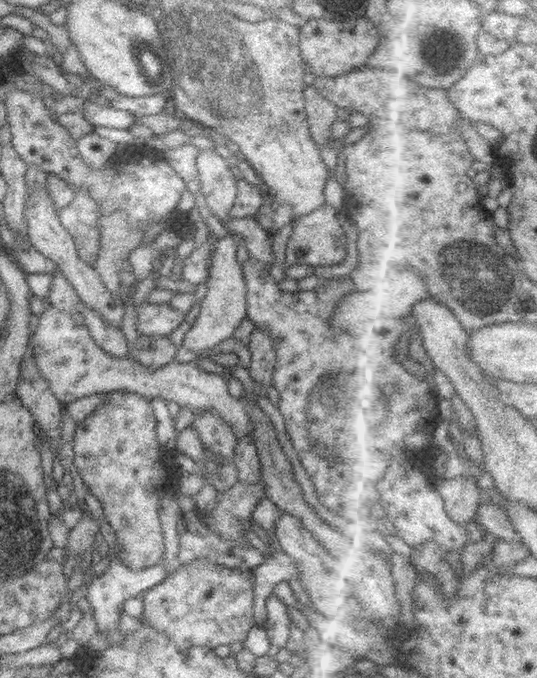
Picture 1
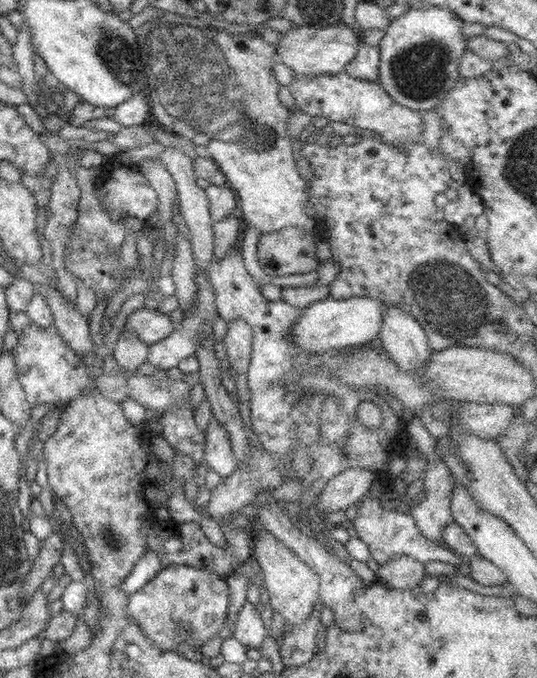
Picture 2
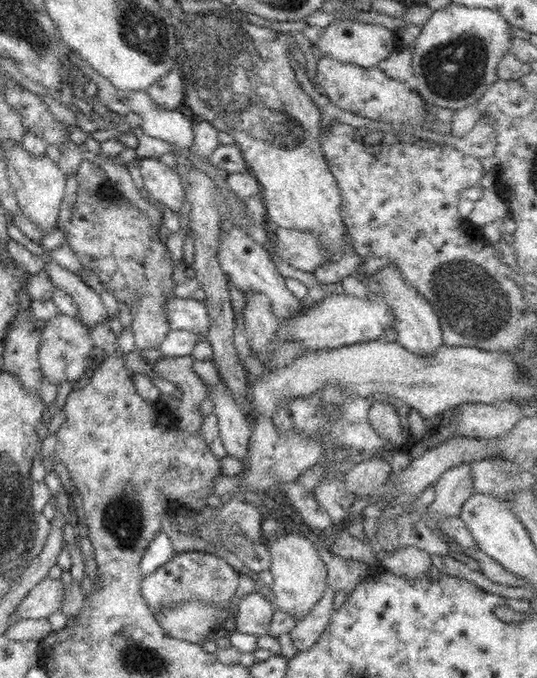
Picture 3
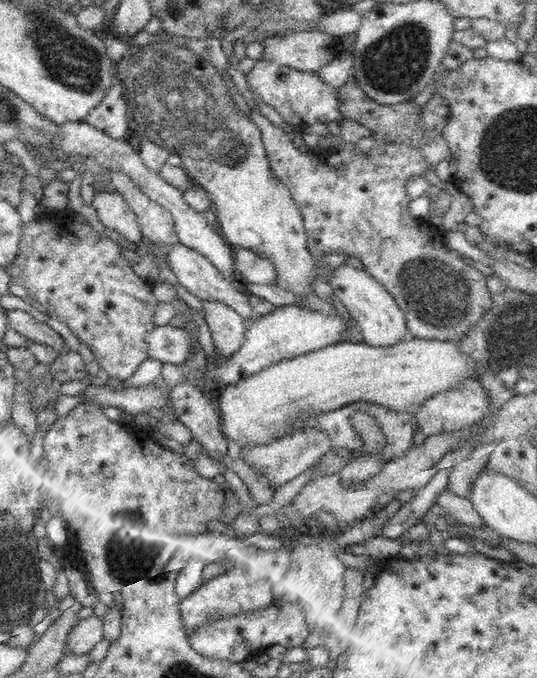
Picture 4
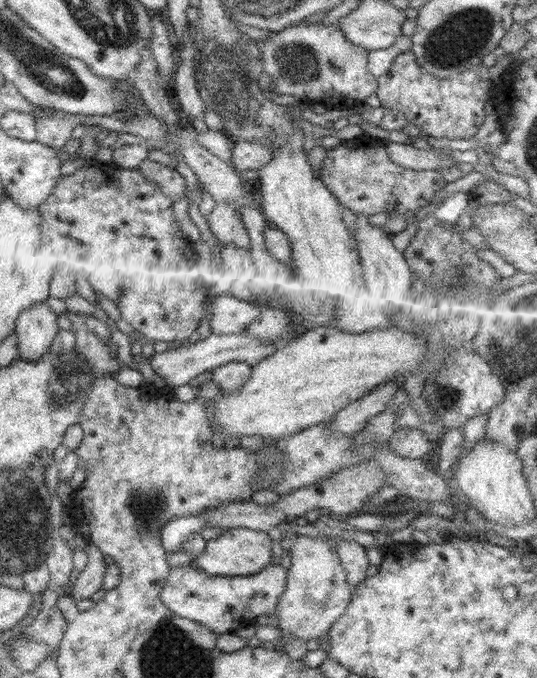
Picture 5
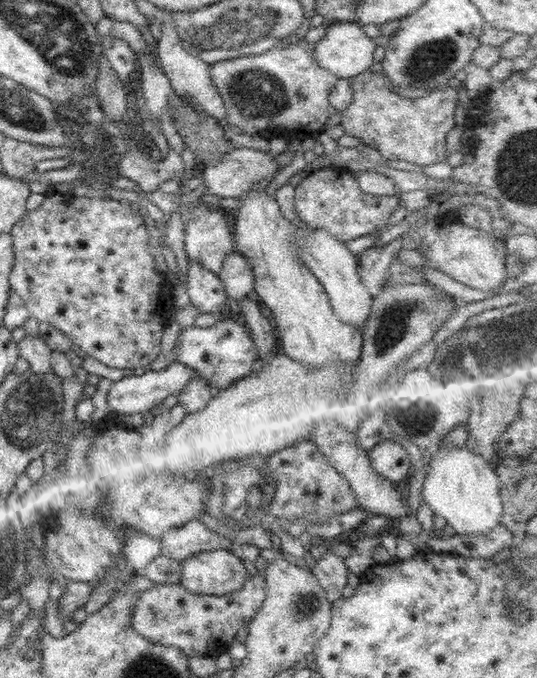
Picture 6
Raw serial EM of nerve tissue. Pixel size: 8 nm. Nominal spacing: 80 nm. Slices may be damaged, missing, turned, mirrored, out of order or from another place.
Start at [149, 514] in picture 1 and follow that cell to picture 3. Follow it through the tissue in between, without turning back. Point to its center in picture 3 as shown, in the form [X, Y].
[131, 463]

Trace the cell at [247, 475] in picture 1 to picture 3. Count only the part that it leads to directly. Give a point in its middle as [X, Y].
[235, 431]

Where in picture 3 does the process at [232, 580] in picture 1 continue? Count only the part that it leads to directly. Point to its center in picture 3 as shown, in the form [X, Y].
[189, 575]

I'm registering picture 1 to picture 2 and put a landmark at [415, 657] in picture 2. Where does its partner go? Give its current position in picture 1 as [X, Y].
[444, 634]

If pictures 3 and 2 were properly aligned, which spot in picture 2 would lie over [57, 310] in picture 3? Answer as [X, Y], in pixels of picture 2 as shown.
[37, 329]

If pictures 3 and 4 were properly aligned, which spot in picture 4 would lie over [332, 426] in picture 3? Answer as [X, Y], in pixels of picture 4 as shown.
[314, 434]

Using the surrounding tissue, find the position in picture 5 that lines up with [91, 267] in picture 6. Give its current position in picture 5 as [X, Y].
[122, 234]

